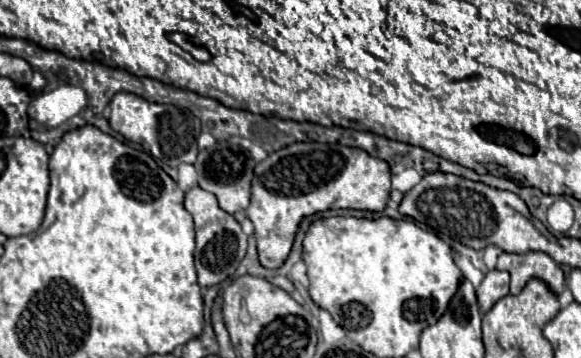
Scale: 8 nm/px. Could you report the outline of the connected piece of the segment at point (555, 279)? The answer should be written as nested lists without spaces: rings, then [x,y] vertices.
[[[531,251],[531,253],[523,253],[523,255],[515,255],[515,253],[501,253],[497,259],[497,269],[499,271],[507,271],[511,275],[511,293],[517,295],[521,293],[521,289],[525,287],[525,283],[531,277],[539,277],[543,279],[557,295],[561,295],[565,277],[563,271],[559,269],[559,265],[541,251]]]

